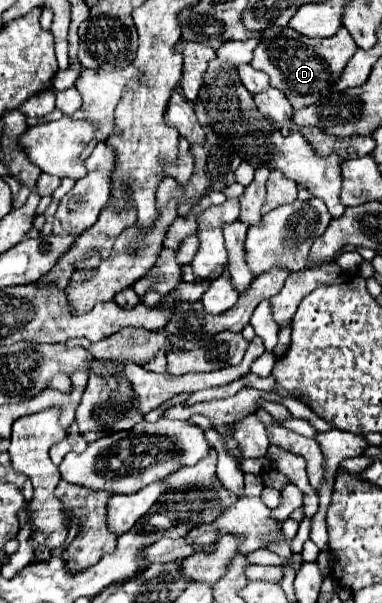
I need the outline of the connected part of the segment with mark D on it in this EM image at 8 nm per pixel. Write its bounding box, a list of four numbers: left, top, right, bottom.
[252,26,356,110]

